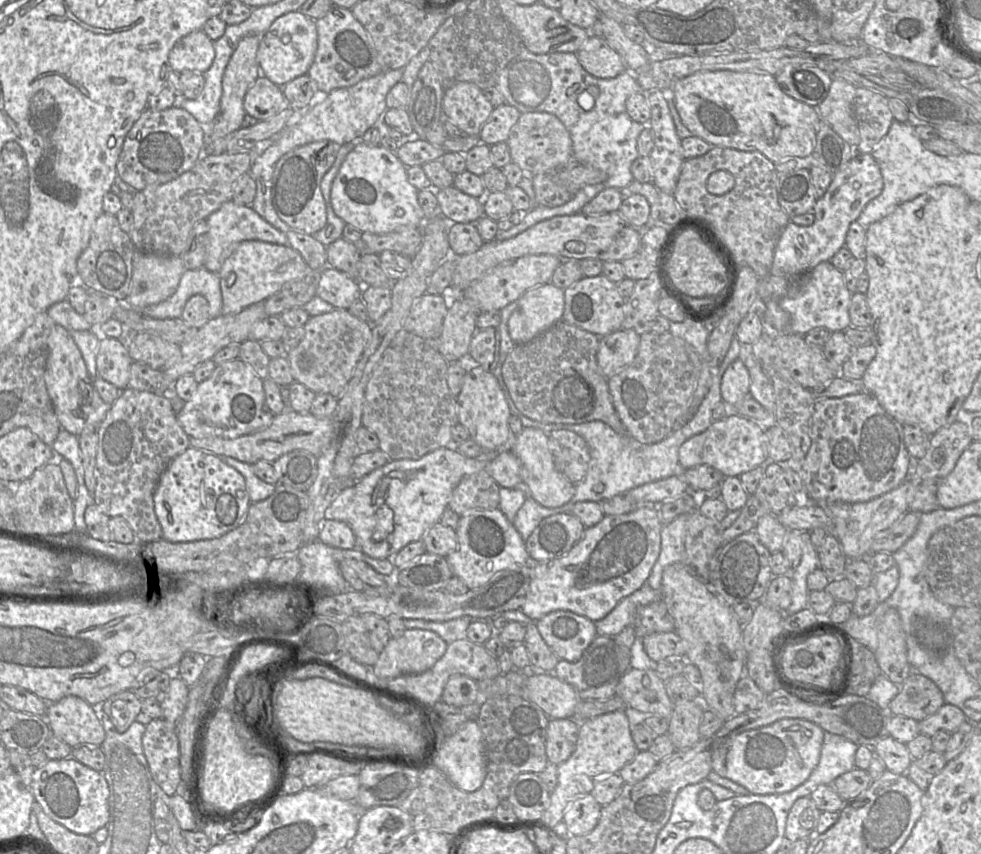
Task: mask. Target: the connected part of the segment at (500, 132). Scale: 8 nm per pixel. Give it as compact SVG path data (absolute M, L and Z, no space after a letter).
M510 104L494 107L480 130L479 138L487 145L506 142L511 129L517 123L520 112Z

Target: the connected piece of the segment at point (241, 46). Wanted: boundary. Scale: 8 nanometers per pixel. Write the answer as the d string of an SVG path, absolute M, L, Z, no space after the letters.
M245 36L239 41L231 55L222 77L220 109L211 123L200 124L205 133L205 147L206 144L223 138L242 127L242 121L246 114L243 105L245 94L261 74L257 62L259 42L260 36Z

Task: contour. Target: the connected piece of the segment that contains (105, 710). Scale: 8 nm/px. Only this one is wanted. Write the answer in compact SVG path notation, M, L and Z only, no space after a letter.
M125 690L112 695L98 708L100 714L108 716L119 733L124 733L141 712L141 700L132 690Z

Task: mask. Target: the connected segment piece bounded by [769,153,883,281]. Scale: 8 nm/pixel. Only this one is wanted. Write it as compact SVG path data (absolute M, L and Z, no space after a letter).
M855 153L833 174L827 191L816 200L812 210L815 216L813 224L799 226L790 221L783 229L775 246L769 275L793 281L819 263L830 261L834 254L845 246L849 225L857 220L864 207L881 193L882 188L883 178L880 168L871 153Z

